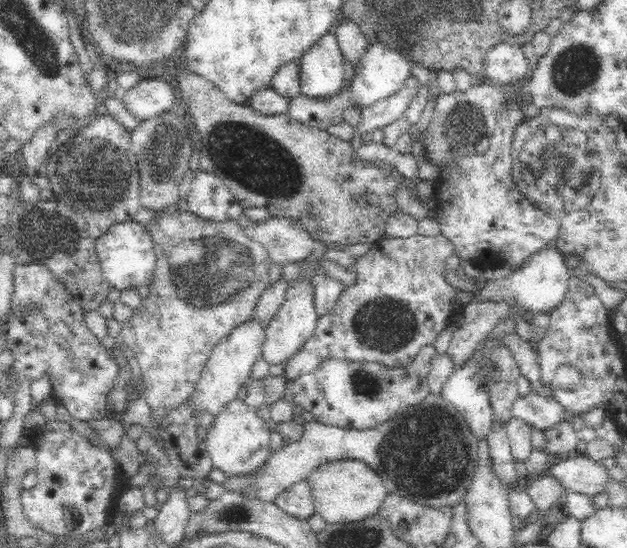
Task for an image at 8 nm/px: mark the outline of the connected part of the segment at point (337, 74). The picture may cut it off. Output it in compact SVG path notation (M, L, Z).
M330 32L301 59L301 95L314 101L332 101L344 87L344 56L337 37Z

